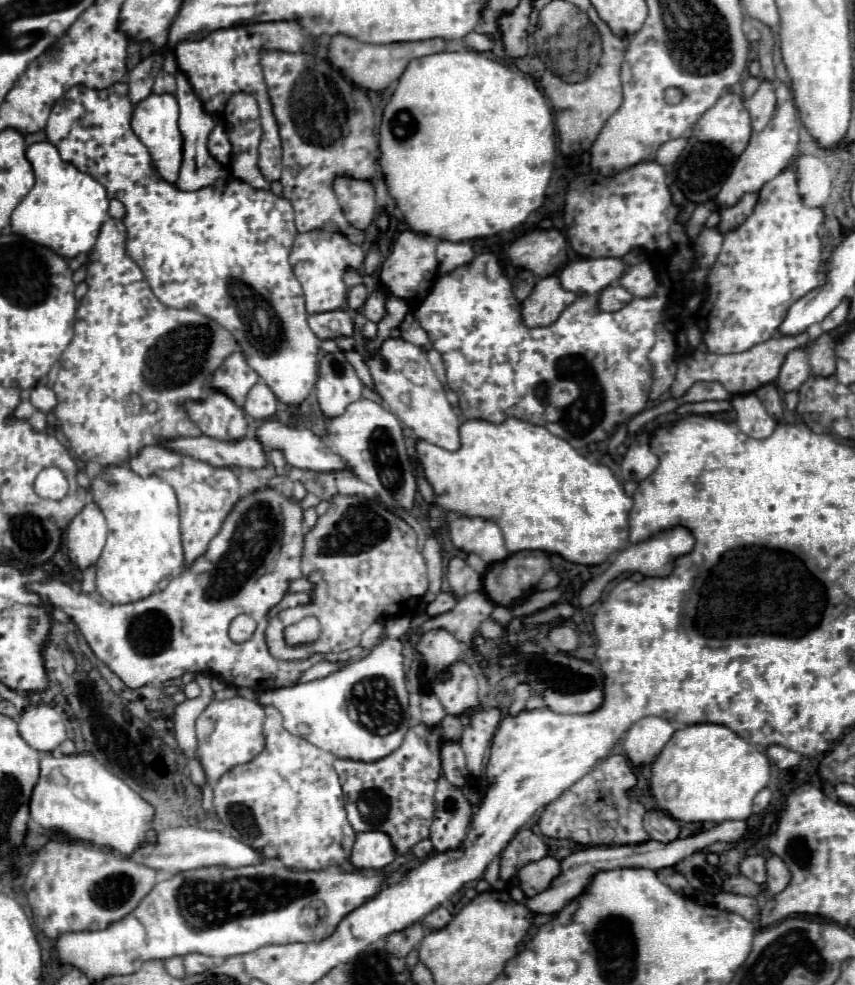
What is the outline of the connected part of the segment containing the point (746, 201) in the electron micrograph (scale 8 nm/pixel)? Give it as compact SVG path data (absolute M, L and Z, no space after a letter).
M750 192L750 194L744 194L734 206L722 208L722 212L720 212L722 220L718 224L720 232L728 232L728 230L740 226L750 216L750 212L754 210L756 204L758 204L758 192Z

